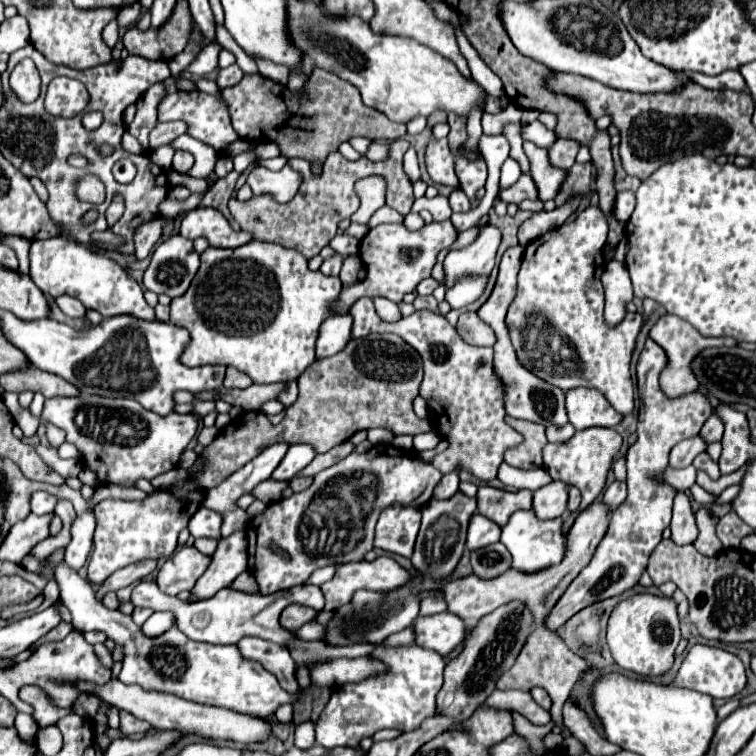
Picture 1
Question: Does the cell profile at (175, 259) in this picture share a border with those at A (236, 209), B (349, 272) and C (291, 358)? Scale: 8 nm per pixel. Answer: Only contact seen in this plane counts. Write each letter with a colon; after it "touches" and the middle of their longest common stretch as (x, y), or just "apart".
A: apart
B: apart
C: touches (191, 281)

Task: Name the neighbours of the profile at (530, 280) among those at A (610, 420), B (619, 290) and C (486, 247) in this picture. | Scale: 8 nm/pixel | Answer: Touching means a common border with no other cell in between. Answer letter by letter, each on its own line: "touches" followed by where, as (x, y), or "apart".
A: touches (601, 392)
B: touches (604, 301)
C: apart

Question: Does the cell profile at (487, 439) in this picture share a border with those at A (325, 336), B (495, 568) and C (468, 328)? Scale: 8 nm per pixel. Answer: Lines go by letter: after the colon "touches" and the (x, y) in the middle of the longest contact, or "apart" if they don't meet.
A: touches (351, 325)
B: apart
C: touches (466, 342)

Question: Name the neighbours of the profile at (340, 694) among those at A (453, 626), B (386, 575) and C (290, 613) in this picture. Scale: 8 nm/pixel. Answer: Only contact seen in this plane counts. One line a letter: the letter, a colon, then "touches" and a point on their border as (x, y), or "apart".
A: touches (429, 649)
B: apart
C: apart

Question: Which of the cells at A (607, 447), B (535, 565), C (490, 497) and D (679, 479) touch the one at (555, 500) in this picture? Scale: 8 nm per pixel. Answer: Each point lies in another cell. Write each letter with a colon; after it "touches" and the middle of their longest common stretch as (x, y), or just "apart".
A: touches (561, 481)
B: touches (543, 519)
C: touches (531, 500)
D: apart

